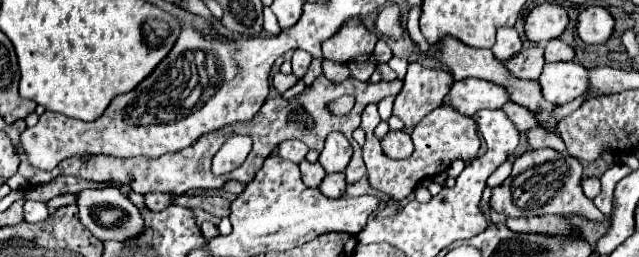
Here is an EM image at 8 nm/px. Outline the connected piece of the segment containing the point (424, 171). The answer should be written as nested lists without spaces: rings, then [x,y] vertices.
[[[368,104],[367,108],[363,110],[363,114],[361,114],[361,128],[367,134],[367,142],[363,146],[363,158],[365,158],[371,188],[381,190],[389,198],[395,198],[395,200],[401,200],[401,198],[409,196],[409,192],[413,192],[421,180],[433,178],[435,174],[445,172],[453,160],[457,160],[457,158],[463,160],[463,162],[473,160],[477,156],[479,146],[481,146],[473,118],[461,116],[451,106],[439,106],[433,112],[429,112],[411,130],[415,150],[413,150],[413,154],[409,158],[405,158],[405,160],[383,160],[381,144],[379,144],[377,136],[373,134],[380,121],[377,104]]]

